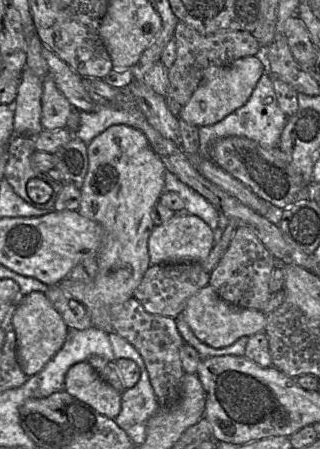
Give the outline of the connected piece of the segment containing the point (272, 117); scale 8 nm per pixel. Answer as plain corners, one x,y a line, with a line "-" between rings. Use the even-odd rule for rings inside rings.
265,72
258,80
250,98
242,107
213,125
199,127
200,143
198,154
208,156
210,144
214,140
231,136
249,138
264,148
277,147
287,119
288,117
278,106
270,75

